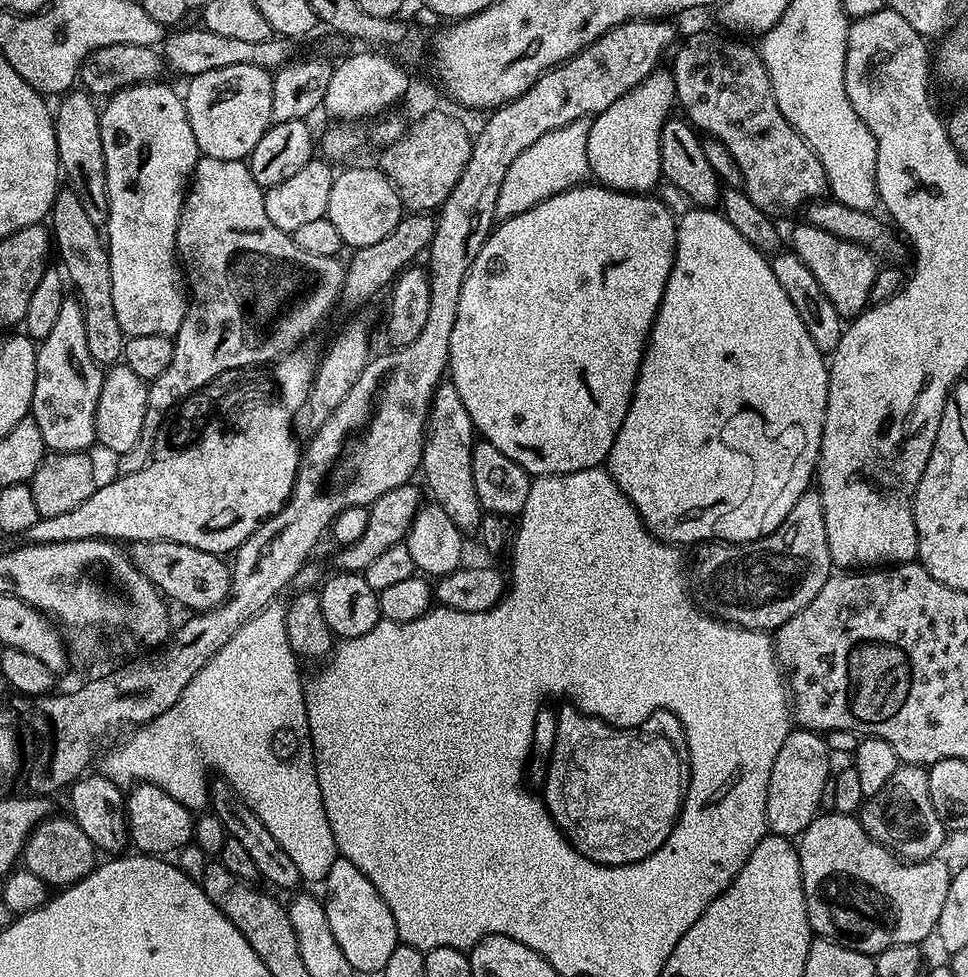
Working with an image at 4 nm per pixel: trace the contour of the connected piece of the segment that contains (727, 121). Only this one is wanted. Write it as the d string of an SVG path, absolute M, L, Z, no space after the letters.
M696 32L680 49L675 49L676 61L670 65L676 88L675 99L680 108L684 107L683 115L693 129L701 133L709 132L724 143L725 150L732 155L732 160L744 179L742 187L750 202L754 202L754 206L758 206L769 216L781 218L780 216L794 211L796 207L797 211L808 201L823 197L828 179L814 150L810 150L808 143L792 129L790 122L786 122L782 110L778 110L768 71L759 51L753 45L751 48L750 45L743 44L748 43L743 39L733 38L728 34L720 35L724 36L715 36L712 32Z

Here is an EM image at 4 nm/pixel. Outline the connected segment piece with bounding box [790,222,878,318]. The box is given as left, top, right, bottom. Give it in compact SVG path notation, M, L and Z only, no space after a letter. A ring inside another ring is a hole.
M806 222L792 232L790 251L798 254L806 266L810 266L810 274L818 278L818 286L822 286L822 294L830 298L834 310L838 310L841 318L855 318L869 307L870 286L874 286L874 278L878 271L878 263L871 251L854 242L846 242L846 238L834 238L834 234L826 234L826 230L818 230Z

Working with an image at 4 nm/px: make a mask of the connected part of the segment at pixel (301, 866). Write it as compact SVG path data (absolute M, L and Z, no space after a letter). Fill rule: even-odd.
M260 616L250 618L250 622L246 622L246 626L242 626L242 630L238 630L238 634L234 634L234 638L230 638L230 642L226 642L226 646L222 646L222 650L218 650L218 654L214 654L214 658L210 658L210 662L206 662L206 666L202 666L202 670L198 670L198 674L194 674L194 678L188 683L186 690L182 690L178 702L174 702L174 706L170 710L166 710L166 714L158 714L156 720L151 720L149 724L139 725L135 730L129 731L119 742L113 743L109 747L113 748L108 753L106 753L107 751L103 753L105 756L102 772L103 775L109 776L115 784L121 786L135 786L141 782L157 784L167 794L170 794L171 798L184 804L188 809L198 810L203 804L205 807L209 803L210 775L208 776L208 768L217 768L220 771L217 773L223 779L228 780L230 786L234 786L234 790L244 799L246 806L250 806L250 810L254 810L254 814L258 814L258 818L262 818L266 830L270 830L270 834L274 834L274 838L278 838L278 846L282 846L282 850L286 850L286 854L290 854L290 858L294 858L294 866L298 866L301 881L308 883L309 880L310 883L319 885L326 880L338 853L334 842L334 830L330 830L330 818L326 818L326 806L322 806L322 790L318 788L316 748L312 745L310 722L306 714L305 681L302 676L300 680L300 668L296 665L298 657L296 651L290 646L290 638L284 627L260 628L261 622Z

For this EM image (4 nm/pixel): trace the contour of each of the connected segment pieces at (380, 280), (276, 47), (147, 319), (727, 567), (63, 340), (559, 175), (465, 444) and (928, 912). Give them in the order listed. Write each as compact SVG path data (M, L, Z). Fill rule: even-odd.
M408 214L405 215L399 222L398 226L394 226L394 230L390 230L390 234L386 234L386 238L381 238L380 241L372 243L370 246L362 246L355 249L351 253L352 261L347 261L346 273L344 282L346 285L346 296L349 296L356 304L364 304L367 300L372 300L380 291L387 289L393 283L396 277L403 270L413 263L412 260L416 255L423 253L430 246L430 242L434 238L436 230L435 219L428 214Z
M184 26L173 31L162 45L165 65L171 71L173 68L174 71L181 72L184 78L201 76L210 70L222 70L222 66L242 66L243 64L275 70L287 64L290 59L289 41L284 38L273 38L262 42L245 42L238 38L226 38L223 34L214 34L214 30L203 26L188 27Z
M164 82L132 84L120 92L113 92L105 104L108 105L105 108L103 105L100 112L100 133L108 175L110 207L106 247L110 258L110 282L114 286L114 314L118 314L118 326L122 326L125 337L150 334L172 338L182 326L190 303L186 276L176 250L176 231L184 198L202 153L198 142L194 142L194 130L190 130L183 95L167 88Z
M816 490L804 492L802 498L794 502L794 510L786 514L783 522L769 536L761 536L759 540L735 542L736 544L716 543L709 543L699 549L700 561L696 564L694 592L699 603L711 615L718 620L737 624L739 628L757 630L781 628L787 620L794 618L794 614L798 614L812 601L814 594L822 590L822 586L834 572L830 546L826 538L826 518L822 514L820 493Z
M65 298L58 319L54 321L50 334L39 341L36 350L37 372L34 374L34 392L30 415L38 422L38 430L42 430L44 447L53 452L88 452L91 444L97 443L96 411L98 410L98 394L102 390L104 372L90 354L90 345L86 342L86 318L75 298Z
M587 119L575 120L558 130L542 134L534 146L522 150L522 154L514 158L510 170L506 170L502 190L498 190L497 217L517 216L554 194L585 183L590 176L586 156L588 129Z
M441 382L436 387L436 393L432 395L432 409L428 411L428 421L424 427L424 449L420 459L420 468L428 488L432 491L431 499L446 514L450 514L450 522L461 530L479 529L482 509L478 502L478 490L474 490L474 474L472 473L472 445L474 443L474 429L472 419L462 406L462 398L458 398L458 390L450 382Z
M835 810L825 811L823 814L817 814L816 817L813 818L810 822L810 826L806 826L806 830L800 833L798 837L798 851L800 853L800 877L802 878L802 886L804 887L804 897L806 898L808 925L812 927L813 933L815 933L817 937L826 940L835 940L836 943L845 944L847 948L853 948L859 952L875 954L886 950L890 946L898 946L899 944L920 944L924 942L927 936L931 937L933 933L935 933L938 914L942 914L942 905L946 902L946 890L952 881L950 868L947 868L947 866L940 861L940 858L905 862L901 857L897 856L891 848L884 848L878 841L871 840L855 815L847 816Z

